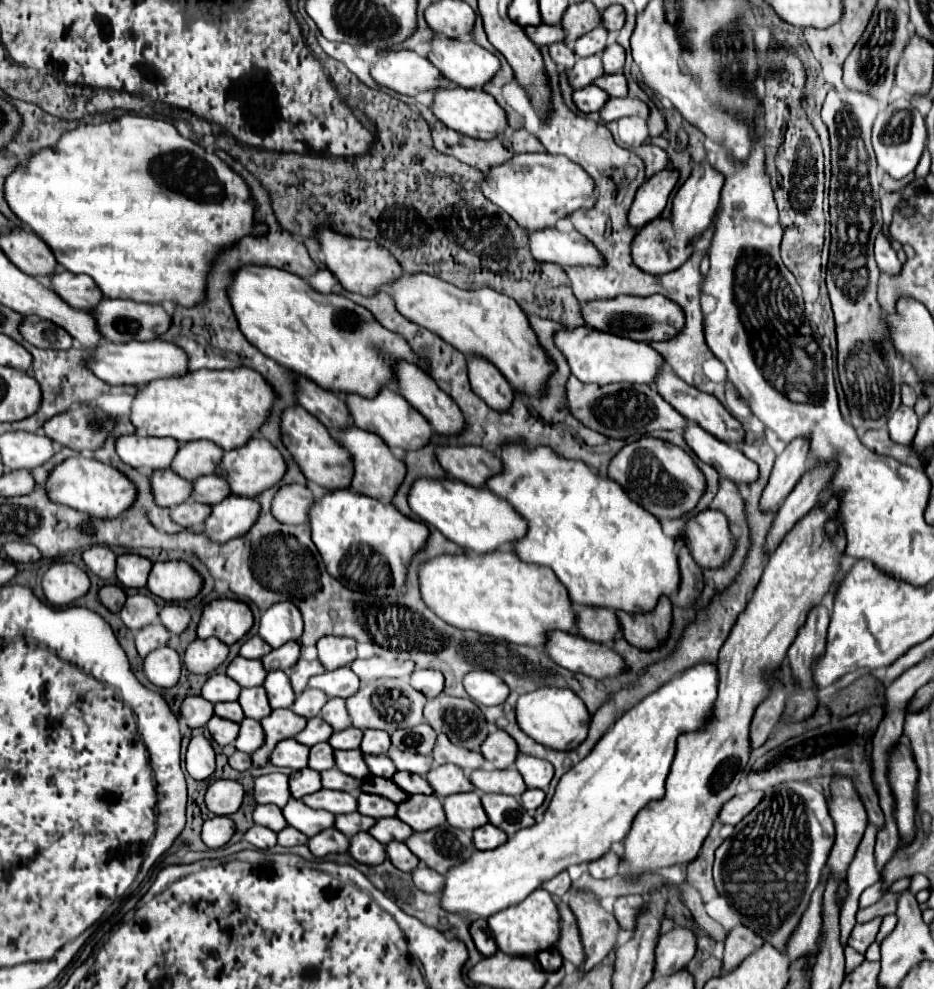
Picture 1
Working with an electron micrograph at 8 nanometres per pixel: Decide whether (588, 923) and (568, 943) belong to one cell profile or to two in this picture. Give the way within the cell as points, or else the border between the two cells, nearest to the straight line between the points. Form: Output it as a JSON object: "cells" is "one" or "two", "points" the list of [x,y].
{"cells":"two","points":[[567,902],[576,916],[582,945],[586,954],[586,960],[581,970]]}

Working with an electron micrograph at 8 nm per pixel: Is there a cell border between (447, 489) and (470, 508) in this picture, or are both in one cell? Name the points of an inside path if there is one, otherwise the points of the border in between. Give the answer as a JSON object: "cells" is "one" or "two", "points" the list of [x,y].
{"cells":"one","points":[[457,496]]}

